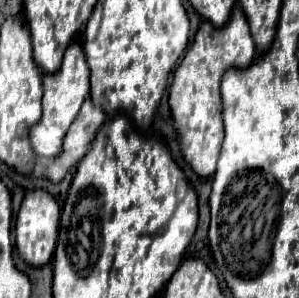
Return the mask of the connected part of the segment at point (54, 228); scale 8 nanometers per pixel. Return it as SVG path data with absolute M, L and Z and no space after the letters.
M44 189L28 191L16 217L16 249L28 265L40 267L52 259L58 237L58 223L60 223L58 201Z

